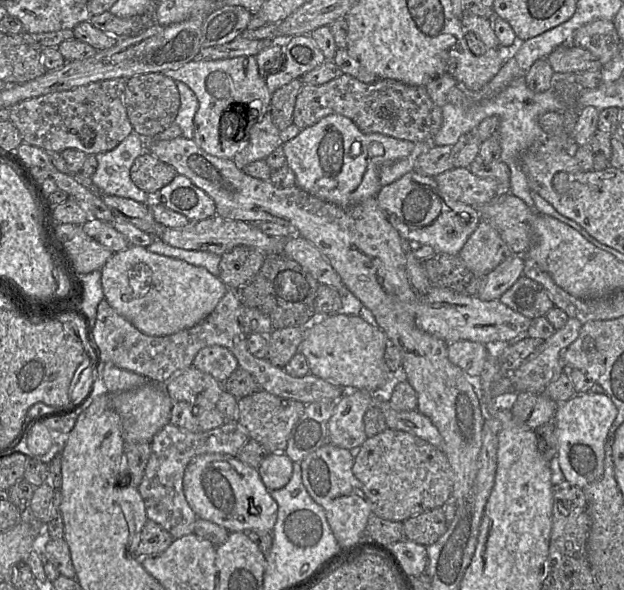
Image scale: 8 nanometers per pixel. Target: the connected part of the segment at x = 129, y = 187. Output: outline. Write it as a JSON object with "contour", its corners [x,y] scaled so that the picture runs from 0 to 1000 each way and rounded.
{"contour":[[[215,222],[181,254],[154,261],[157,283],[146,303],[165,329],[237,346],[244,332],[223,320],[208,302],[215,271],[234,256],[234,237]]]}

